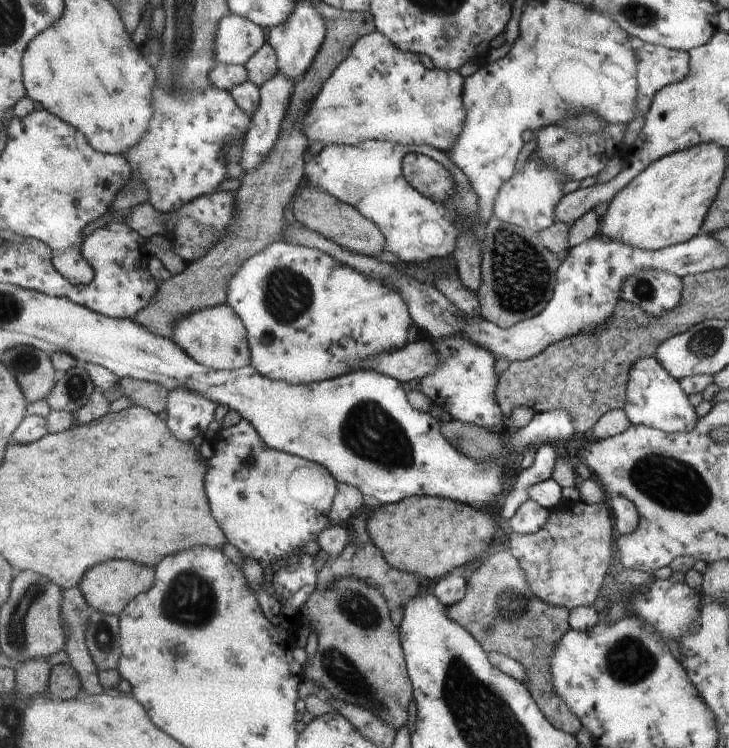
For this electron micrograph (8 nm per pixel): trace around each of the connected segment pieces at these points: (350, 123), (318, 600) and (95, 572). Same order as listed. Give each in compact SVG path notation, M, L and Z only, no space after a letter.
M377 31L358 40L350 57L314 98L302 130L310 142L322 141L326 145L388 140L404 145L428 144L448 152L466 128L466 82L460 72L430 70L418 54L404 52Z
M350 576L336 579L328 590L314 592L304 608L304 616L310 620L310 629L318 633L319 648L311 664L305 664L306 678L313 679L331 696L348 704L372 710L374 716L388 722L388 726L402 730L408 724L410 702L415 700L415 687L410 677L409 662L402 641L402 630L392 622L394 606L385 596L364 580Z
M110 560L106 564L100 564L100 566L92 568L90 572L86 572L81 590L93 609L120 617L138 596L146 594L154 588L158 574L156 570L157 568L126 562L126 560Z

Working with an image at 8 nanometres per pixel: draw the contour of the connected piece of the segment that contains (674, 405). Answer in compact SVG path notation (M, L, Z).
M640 358L632 364L623 412L630 425L646 426L667 434L696 430L696 424L700 420L678 381L671 378L654 358Z

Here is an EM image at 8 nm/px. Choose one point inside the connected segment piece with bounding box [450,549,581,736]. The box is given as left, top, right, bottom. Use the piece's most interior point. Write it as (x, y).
(500, 610)

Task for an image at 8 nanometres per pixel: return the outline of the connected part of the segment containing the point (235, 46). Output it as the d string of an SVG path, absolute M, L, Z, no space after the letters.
M233 13L222 18L216 36L216 58L222 63L240 66L247 66L269 43L268 30Z

